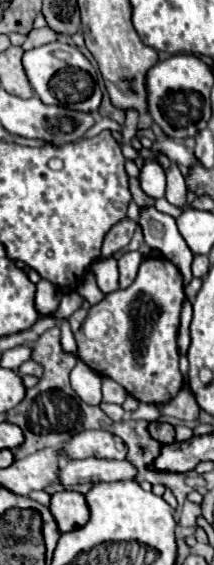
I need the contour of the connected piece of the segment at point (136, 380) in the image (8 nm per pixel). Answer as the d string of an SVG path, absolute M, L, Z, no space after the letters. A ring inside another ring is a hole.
M145 258L129 288L119 288L89 308L89 318L105 310L111 314L111 320L99 338L87 336L85 330L75 332L77 358L99 376L109 376L119 382L139 402L167 404L183 386L177 350L183 300L185 292L179 270L167 258Z

